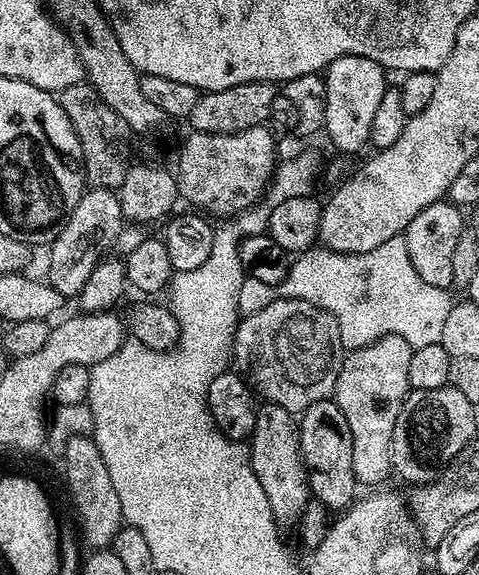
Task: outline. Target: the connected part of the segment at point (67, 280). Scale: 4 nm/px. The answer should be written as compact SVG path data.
M87 189L49 243L51 246L48 282L54 286L56 292L62 294L66 300L77 296L84 288L88 276L92 276L92 268L96 268L96 264L111 253L123 225L124 219L117 193L112 190Z

